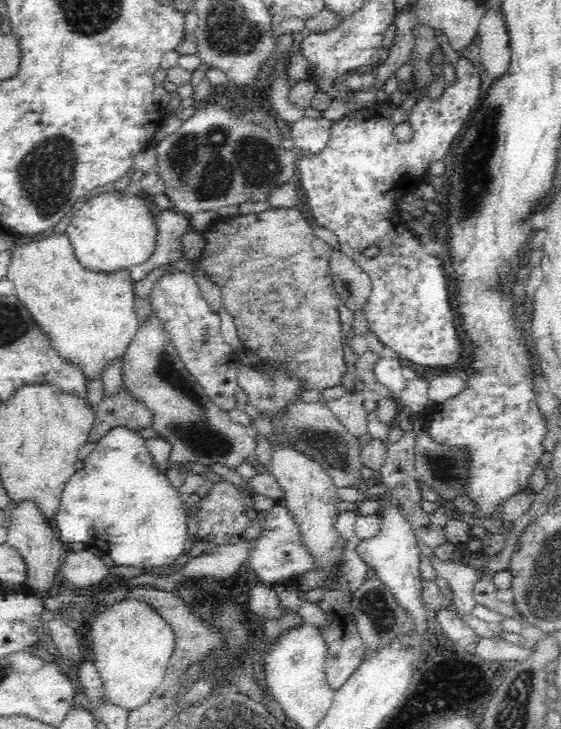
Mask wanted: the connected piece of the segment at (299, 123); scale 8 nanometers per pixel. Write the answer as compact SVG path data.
M302 117L292 122L290 146L299 152L318 152L326 148L329 142L331 121L326 118Z

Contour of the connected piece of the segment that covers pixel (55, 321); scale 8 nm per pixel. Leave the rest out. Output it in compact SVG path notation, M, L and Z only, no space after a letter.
M50 231L31 237L32 240L26 244L11 246L12 256L6 277L14 283L17 297L50 337L58 355L82 365L87 380L100 379L101 370L115 356L123 356L125 348L139 330L140 322L134 309L134 282L130 271L126 267L113 271L96 271L84 267L74 254L68 233L54 234Z

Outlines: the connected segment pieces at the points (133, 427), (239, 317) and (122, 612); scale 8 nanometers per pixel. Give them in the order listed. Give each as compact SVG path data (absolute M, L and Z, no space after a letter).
M122 384L115 393L106 390L103 392L88 441L97 443L112 428L118 427L138 433L152 427L152 422L154 413Z
M271 207L260 213L240 214L238 216L232 215L215 221L203 232L203 235L205 246L200 256L200 265L206 269L208 277L216 282L217 285L220 285L222 306L230 314L231 318L233 318L237 336L241 340L241 344L250 350L250 352L257 354L261 360L270 363L270 365L286 363L286 365L290 367L290 371L292 371L296 377L306 379L306 389L308 390L322 391L325 388L334 388L334 386L338 386L346 372L346 362L344 361L344 350L342 350L342 332L344 328L339 319L339 306L341 305L341 301L334 288L328 262L332 248L324 240L314 235L313 229L302 216L302 213L295 207Z
M126 596L95 612L92 628L94 664L108 700L126 710L143 705L163 681L176 648L176 634L146 599Z

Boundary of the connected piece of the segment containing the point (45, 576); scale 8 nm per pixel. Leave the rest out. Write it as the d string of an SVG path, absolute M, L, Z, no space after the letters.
M26 498L20 504L14 504L8 509L8 534L5 544L15 549L25 559L28 570L28 580L25 584L32 595L42 598L52 587L56 571L62 566L66 554L62 543L55 534L49 518L33 500Z

